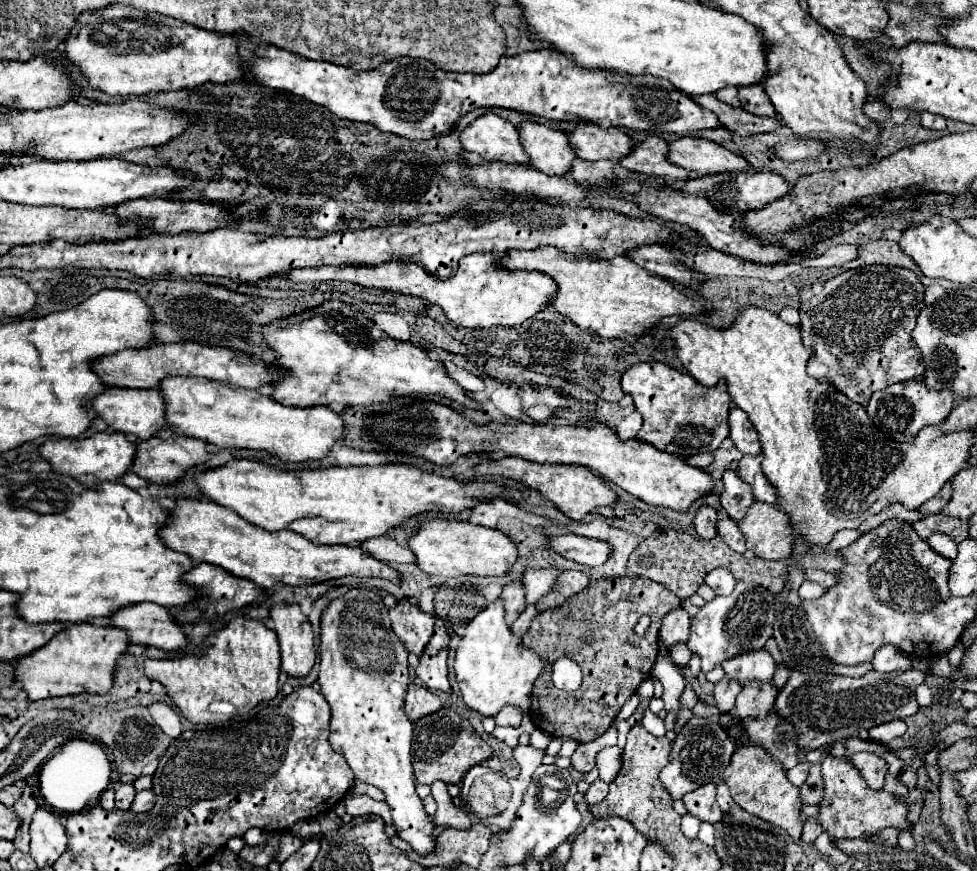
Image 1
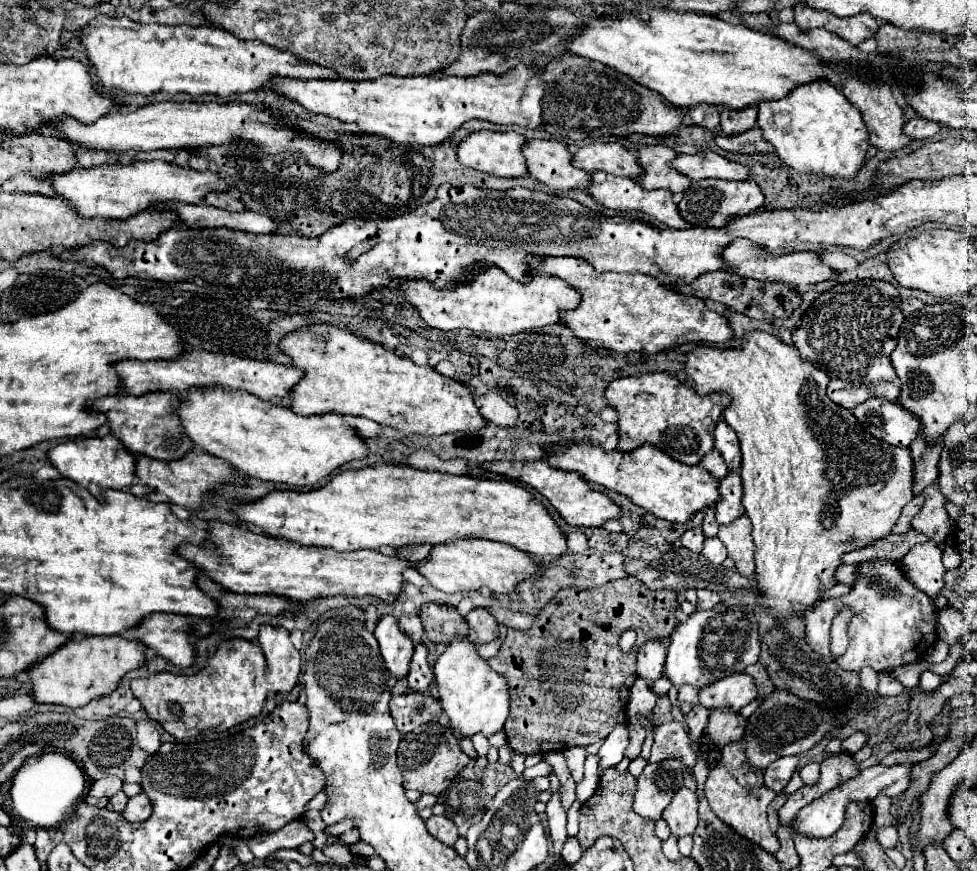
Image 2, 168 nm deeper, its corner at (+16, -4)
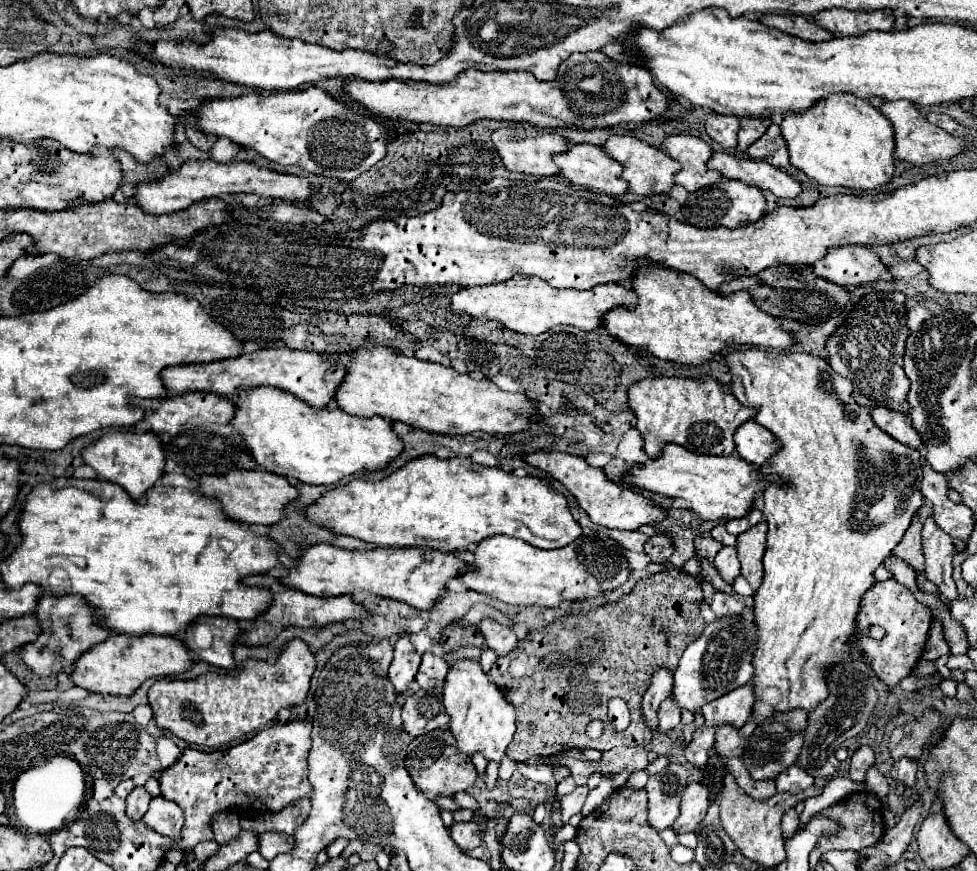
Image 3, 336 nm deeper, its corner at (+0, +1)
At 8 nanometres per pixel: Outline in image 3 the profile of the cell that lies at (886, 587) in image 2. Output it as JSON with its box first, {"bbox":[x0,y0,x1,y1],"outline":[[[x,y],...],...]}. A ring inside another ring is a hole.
{"bbox":[852,578,932,686],"outline":[[[890,578],[886,582],[874,584],[864,598],[860,600],[860,610],[856,616],[856,634],[852,640],[852,650],[858,652],[858,656],[876,672],[876,676],[888,686],[896,686],[900,678],[912,674],[916,662],[920,660],[926,640],[928,640],[928,630],[932,624],[932,610],[918,602],[914,592],[900,584],[898,580]],[[870,624],[882,626],[886,630],[882,640],[872,640],[866,636],[866,630]]]}

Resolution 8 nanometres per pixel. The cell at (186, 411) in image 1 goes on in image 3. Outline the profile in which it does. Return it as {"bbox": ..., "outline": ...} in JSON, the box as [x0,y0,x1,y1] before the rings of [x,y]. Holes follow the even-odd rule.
{"bbox":[232,386,404,486],"outline":[[[256,386],[244,390],[244,394],[238,394],[234,398],[234,406],[236,406],[236,414],[232,418],[232,428],[244,436],[244,442],[252,452],[254,462],[268,472],[274,472],[278,476],[302,484],[332,486],[358,470],[384,468],[404,448],[400,438],[392,432],[392,424],[382,416],[360,418],[360,416],[350,416],[340,408],[330,408],[330,410],[312,408],[294,394],[272,386]]]}

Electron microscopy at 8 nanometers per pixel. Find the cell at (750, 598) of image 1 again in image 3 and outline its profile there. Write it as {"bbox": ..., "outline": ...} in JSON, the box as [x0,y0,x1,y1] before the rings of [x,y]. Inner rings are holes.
{"bbox":[674,608,756,712],"outline":[[[746,608],[740,616],[718,618],[712,624],[706,624],[704,632],[686,648],[680,658],[678,668],[674,670],[674,690],[680,708],[690,712],[700,710],[706,702],[724,696],[726,692],[744,686],[752,680],[752,654],[756,652],[756,622],[752,610]]]}

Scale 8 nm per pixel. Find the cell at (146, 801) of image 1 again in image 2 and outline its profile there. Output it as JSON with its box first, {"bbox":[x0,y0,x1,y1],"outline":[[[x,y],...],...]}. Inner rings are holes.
{"bbox":[122,793,152,823],"outline":[[[144,793],[132,797],[128,801],[128,807],[124,809],[122,817],[130,823],[140,823],[140,821],[146,821],[148,817],[152,815],[152,803],[148,801],[148,797]]]}

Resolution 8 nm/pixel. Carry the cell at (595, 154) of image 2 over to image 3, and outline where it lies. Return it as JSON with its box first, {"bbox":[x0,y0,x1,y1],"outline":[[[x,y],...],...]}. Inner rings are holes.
{"bbox":[604,136,680,196],"outline":[[[610,136],[604,144],[604,152],[622,164],[622,178],[628,182],[628,186],[640,194],[640,196],[652,196],[652,194],[668,194],[674,180],[672,176],[680,170],[680,164],[674,162],[670,156],[666,156],[662,150],[648,146],[646,142],[634,138],[634,136]]]}

